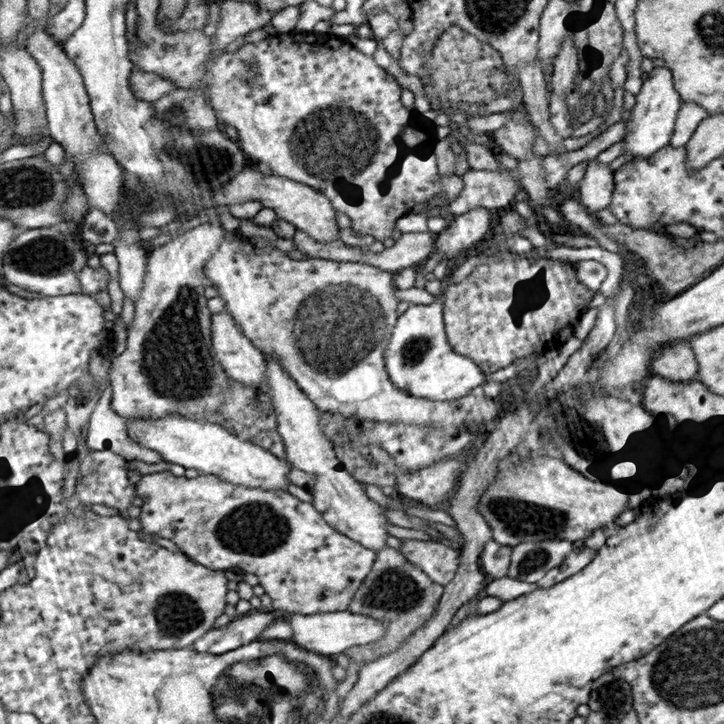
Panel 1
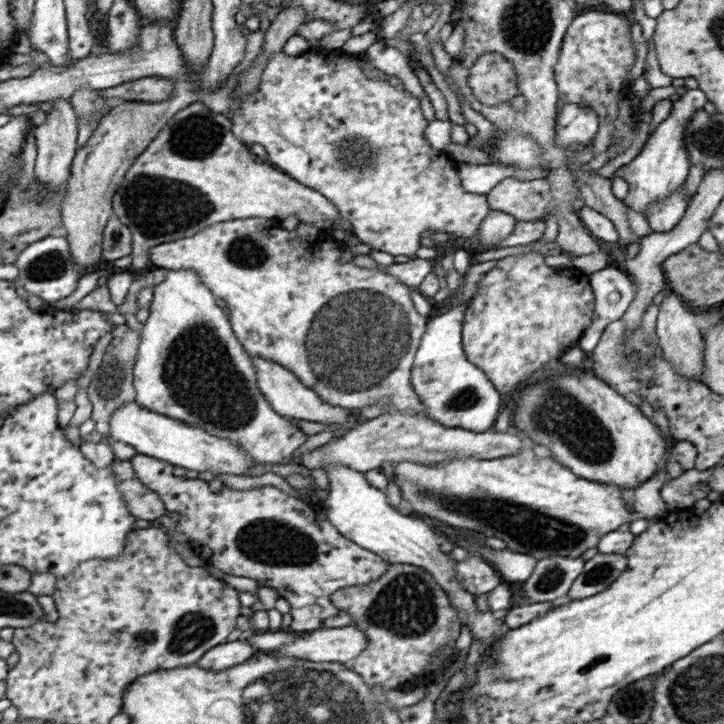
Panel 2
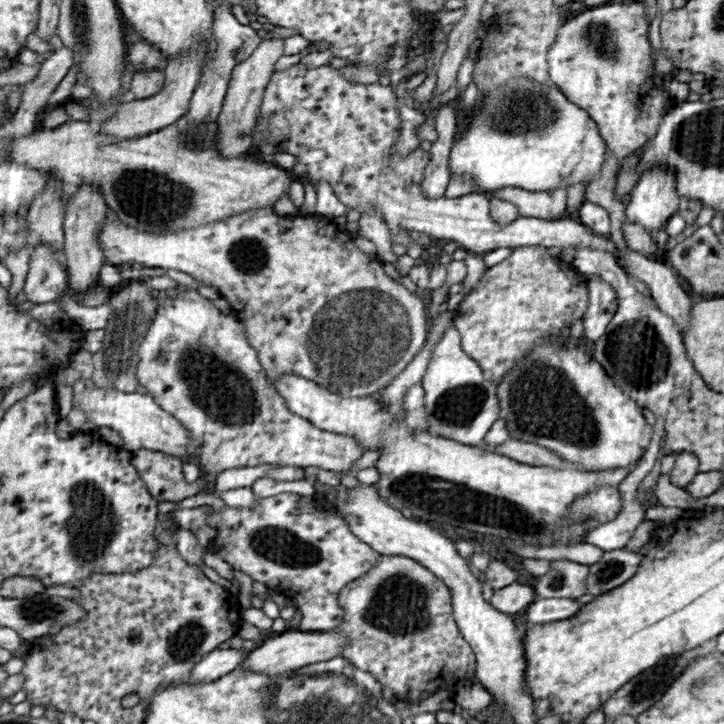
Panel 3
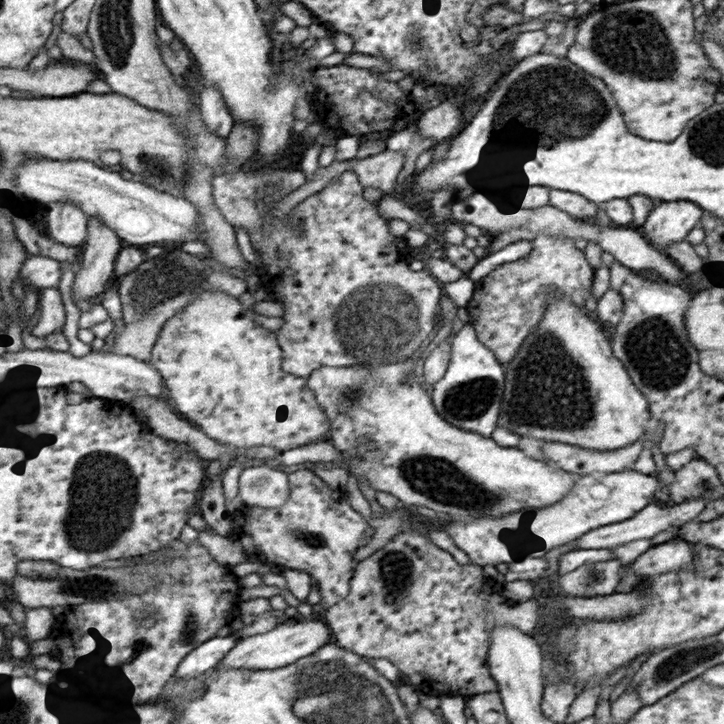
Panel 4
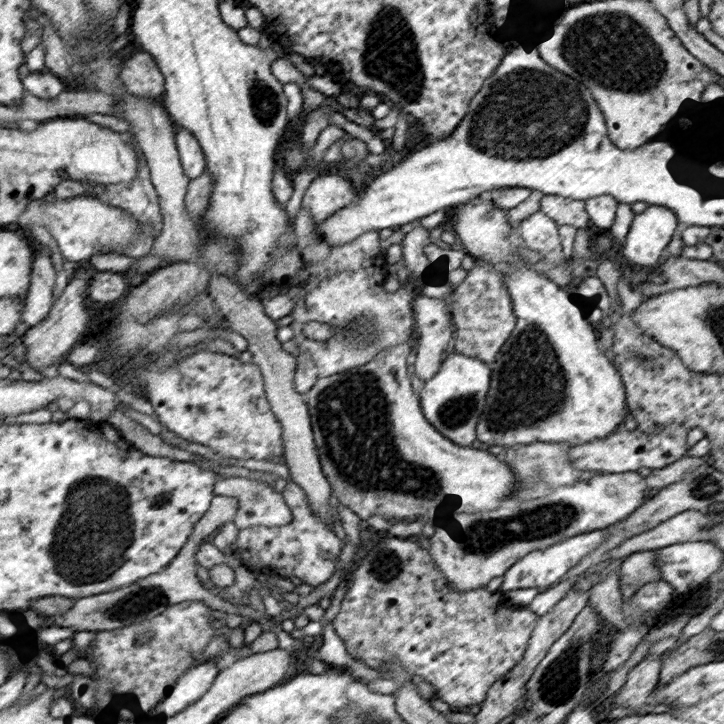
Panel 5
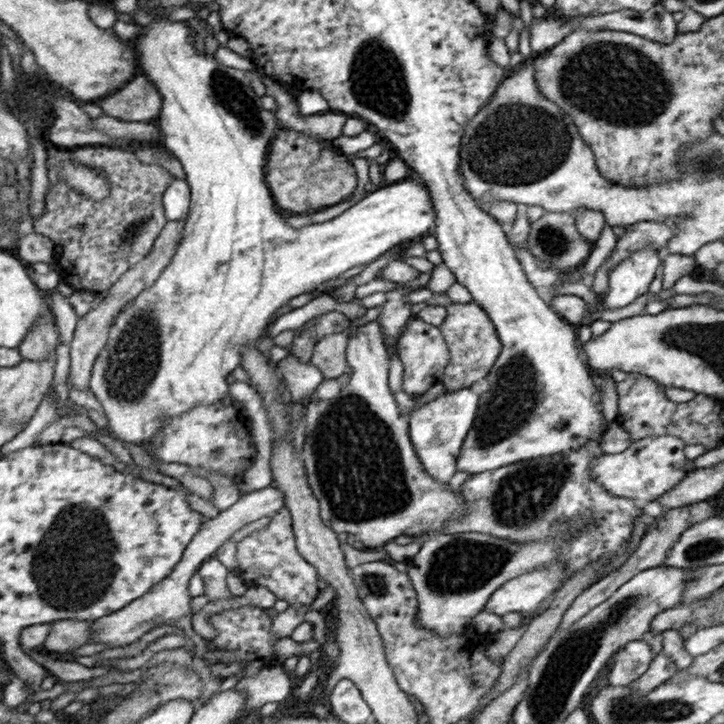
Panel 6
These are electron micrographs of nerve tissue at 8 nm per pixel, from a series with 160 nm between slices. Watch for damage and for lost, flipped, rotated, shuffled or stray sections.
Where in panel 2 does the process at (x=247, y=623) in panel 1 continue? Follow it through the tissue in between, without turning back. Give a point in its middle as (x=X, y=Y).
(x=234, y=653)

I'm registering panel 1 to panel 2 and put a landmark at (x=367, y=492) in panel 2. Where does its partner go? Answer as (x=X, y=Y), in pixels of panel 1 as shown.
(x=351, y=479)

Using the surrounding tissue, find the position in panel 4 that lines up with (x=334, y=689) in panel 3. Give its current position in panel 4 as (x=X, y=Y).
(x=335, y=675)

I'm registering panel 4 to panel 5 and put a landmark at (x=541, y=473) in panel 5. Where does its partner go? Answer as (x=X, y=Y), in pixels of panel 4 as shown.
(x=551, y=468)

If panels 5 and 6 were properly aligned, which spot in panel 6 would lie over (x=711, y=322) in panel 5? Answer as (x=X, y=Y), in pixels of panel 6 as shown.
(x=697, y=347)

